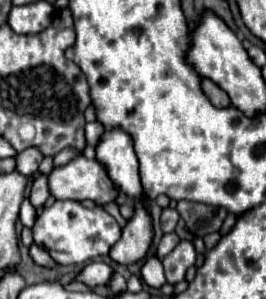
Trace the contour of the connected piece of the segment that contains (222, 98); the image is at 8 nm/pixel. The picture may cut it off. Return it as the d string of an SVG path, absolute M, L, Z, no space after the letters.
M203 79L203 91L207 93L209 101L211 101L215 107L231 107L231 101L229 101L227 93L225 93L217 83L213 83L211 79Z

